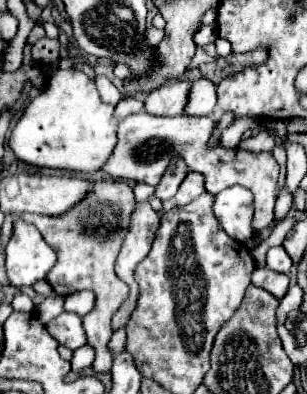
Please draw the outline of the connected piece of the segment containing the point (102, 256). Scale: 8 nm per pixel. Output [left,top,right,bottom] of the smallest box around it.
[19,182,135,372]

